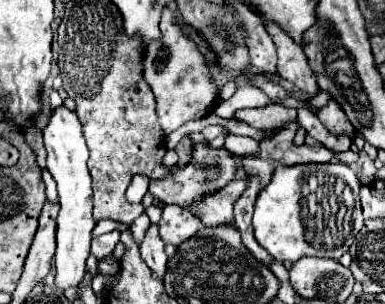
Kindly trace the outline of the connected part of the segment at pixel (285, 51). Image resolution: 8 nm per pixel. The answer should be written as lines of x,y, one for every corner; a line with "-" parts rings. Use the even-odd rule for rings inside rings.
271,22
267,24
267,34
273,38
277,46
279,76
293,82
307,96
315,96
319,92
319,86
301,46
297,46
283,30
279,30
279,26
273,26

